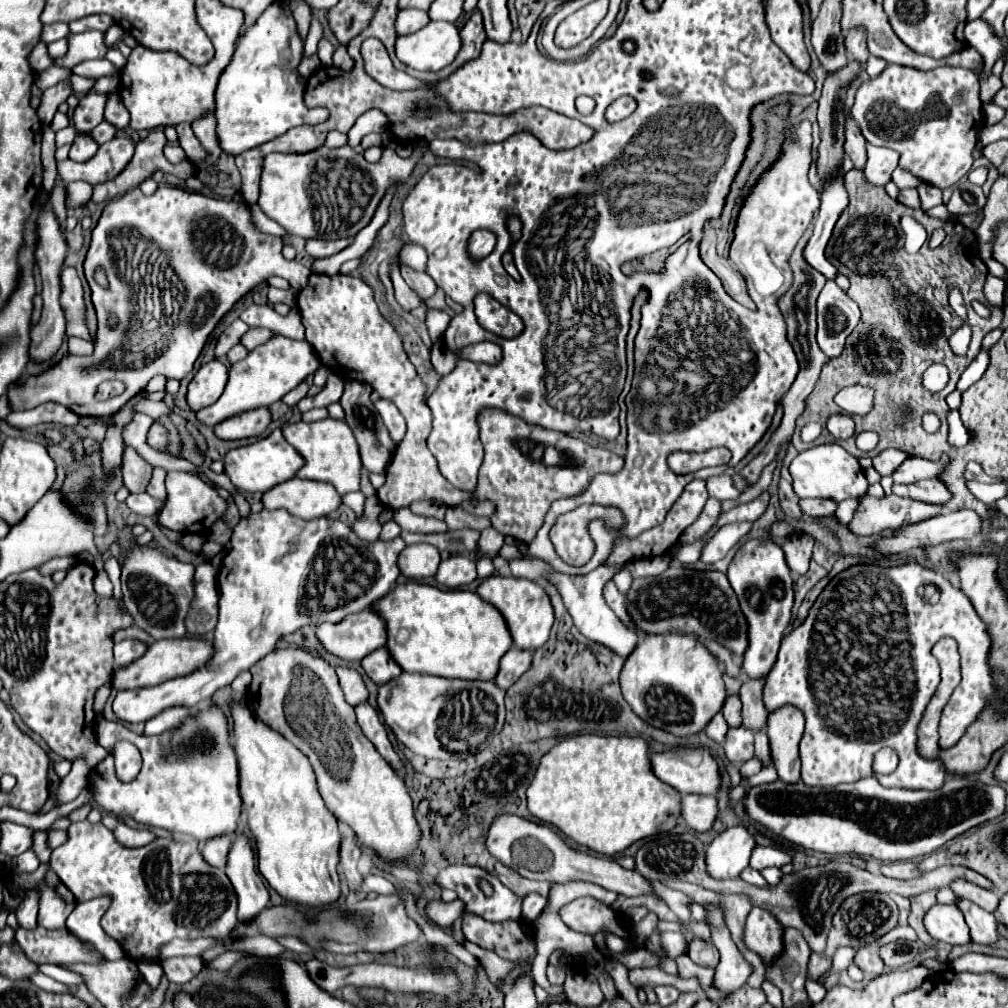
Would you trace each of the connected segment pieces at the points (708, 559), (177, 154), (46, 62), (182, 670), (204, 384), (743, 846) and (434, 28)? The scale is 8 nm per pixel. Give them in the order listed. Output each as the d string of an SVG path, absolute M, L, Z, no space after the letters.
M742 521L742 523L728 523L724 527L720 527L712 539L708 539L708 543L702 547L700 551L700 561L702 563L716 563L720 561L736 543L742 535L746 535L750 531L752 523Z
M170 143L164 147L164 155L166 155L166 159L168 159L170 163L180 163L180 161L186 159L184 149L182 149L180 145L170 145Z
M38 43L38 47L34 47L34 51L30 55L30 63L32 63L34 71L44 71L44 69L52 67L54 59L50 57L46 43Z
M184 637L184 639L164 639L164 641L154 641L148 645L148 651L132 661L126 667L114 669L108 685L114 687L116 691L126 691L126 689L142 689L142 687L154 687L160 685L168 679L182 677L192 673L194 669L202 667L208 659L212 657L212 643L206 639L196 639L196 637Z
M214 359L214 361L202 365L188 385L186 399L188 399L190 409L200 411L200 409L216 403L216 399L220 399L220 395L226 387L226 381L228 381L228 367L224 363Z
M730 827L726 831L722 831L708 847L706 847L706 871L712 879L736 879L746 867L748 867L748 859L752 853L752 847L756 847L754 837L742 827Z
M428 23L412 35L396 39L396 57L416 71L440 71L460 51L460 35L454 23Z

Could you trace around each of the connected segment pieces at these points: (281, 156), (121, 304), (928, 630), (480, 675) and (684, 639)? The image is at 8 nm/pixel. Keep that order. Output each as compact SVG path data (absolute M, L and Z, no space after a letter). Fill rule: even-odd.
M322 145L308 153L270 153L262 163L258 205L290 235L304 239L352 239L370 223L384 193L404 183L414 165L416 157L402 159L392 147L384 149L378 163L368 163L350 145L338 149Z
M162 185L154 195L144 195L140 189L132 189L126 195L112 199L92 231L92 243L84 261L86 279L92 289L92 303L98 315L98 337L94 341L94 353L90 357L66 355L56 367L38 375L38 377L20 377L20 387L8 389L8 399L12 399L12 409L32 409L46 401L56 401L76 415L114 415L126 401L130 401L146 383L156 375L166 375L170 379L182 379L194 367L208 335L216 323L232 309L232 305L246 295L254 285L266 281L272 275L284 277L294 289L302 289L308 283L310 269L288 261L282 257L282 239L274 235L260 235L250 219L250 211L242 203L212 199L182 187ZM146 247L154 247L148 251ZM102 267L108 277L108 285L102 287L96 283L94 273ZM176 275L180 279L180 293L176 295ZM108 317L116 317L118 323L108 325ZM118 379L126 385L126 391L118 397L98 401L96 389L102 381Z
M916 561L896 567L852 565L846 571L838 573L824 587L824 591L814 601L806 621L782 639L776 667L772 667L772 675L768 675L762 691L766 709L776 711L782 705L794 705L806 717L806 729L800 741L800 759L804 771L802 781L806 785L832 787L840 783L852 783L860 777L868 777L872 773L872 755L880 747L892 747L898 751L900 757L900 765L894 773L878 777L884 787L936 791L944 785L946 773L942 765L936 761L920 759L920 755L914 751L916 727L922 719L922 711L940 683L938 661L930 653L934 643L940 637L954 637L958 641L958 653L962 657L962 681L950 695L950 701L940 717L940 731L944 731L946 727L946 731L956 733L948 733L948 739L944 739L946 735L940 733L942 749L948 749L958 743L966 729L980 717L982 709L998 701L994 669L988 663L992 639L986 629L986 623L982 623L978 613L972 609L974 607L970 599L958 587L954 587L942 573L922 567ZM840 691L844 695L842 699L850 699L852 703L840 703Z
M426 583L396 585L372 609L386 623L386 649L406 673L452 679L494 679L500 657L512 647L504 617L472 591L446 591Z
M664 633L642 639L624 663L620 685L624 699L640 719L676 737L690 737L704 731L726 701L720 665L712 659L712 653L690 635Z

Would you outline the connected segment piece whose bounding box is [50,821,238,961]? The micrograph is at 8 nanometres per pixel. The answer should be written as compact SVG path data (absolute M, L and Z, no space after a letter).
M90 821L72 823L68 827L68 839L64 845L54 849L54 859L50 859L52 869L60 881L74 893L76 901L90 901L94 897L108 895L112 899L108 911L102 917L102 929L112 935L134 961L154 959L156 947L180 937L228 937L236 927L236 891L222 869L216 869L204 861L198 851L196 839L176 841L176 839L154 839L146 847L126 849L122 847L110 829L104 825L92 825Z

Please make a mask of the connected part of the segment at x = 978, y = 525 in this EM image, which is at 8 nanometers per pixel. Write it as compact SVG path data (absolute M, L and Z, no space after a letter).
M972 509L942 511L940 515L910 525L894 537L884 537L876 549L880 553L902 553L918 545L938 545L952 539L970 539L984 531L984 521Z

